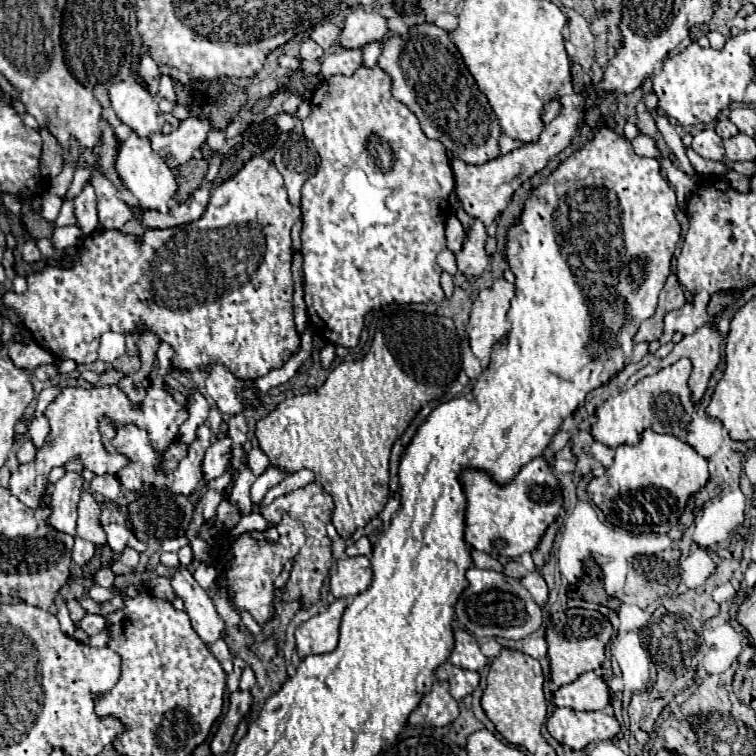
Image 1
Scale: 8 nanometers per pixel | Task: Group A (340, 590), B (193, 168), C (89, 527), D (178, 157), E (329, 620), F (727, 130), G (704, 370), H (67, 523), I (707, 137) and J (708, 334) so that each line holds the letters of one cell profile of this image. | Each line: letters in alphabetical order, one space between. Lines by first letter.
A
B
C
D
E
F
G J
H
I

